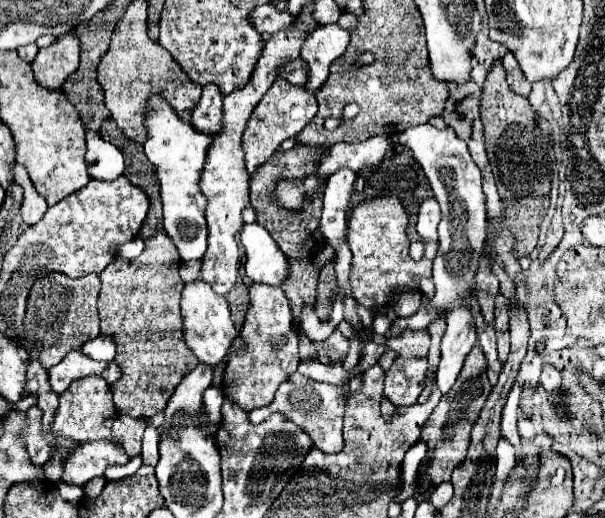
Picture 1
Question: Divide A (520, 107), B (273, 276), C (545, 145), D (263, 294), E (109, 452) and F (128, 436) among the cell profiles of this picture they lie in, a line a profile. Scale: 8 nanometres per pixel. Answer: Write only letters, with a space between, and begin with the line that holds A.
A C
B
D
E
F

